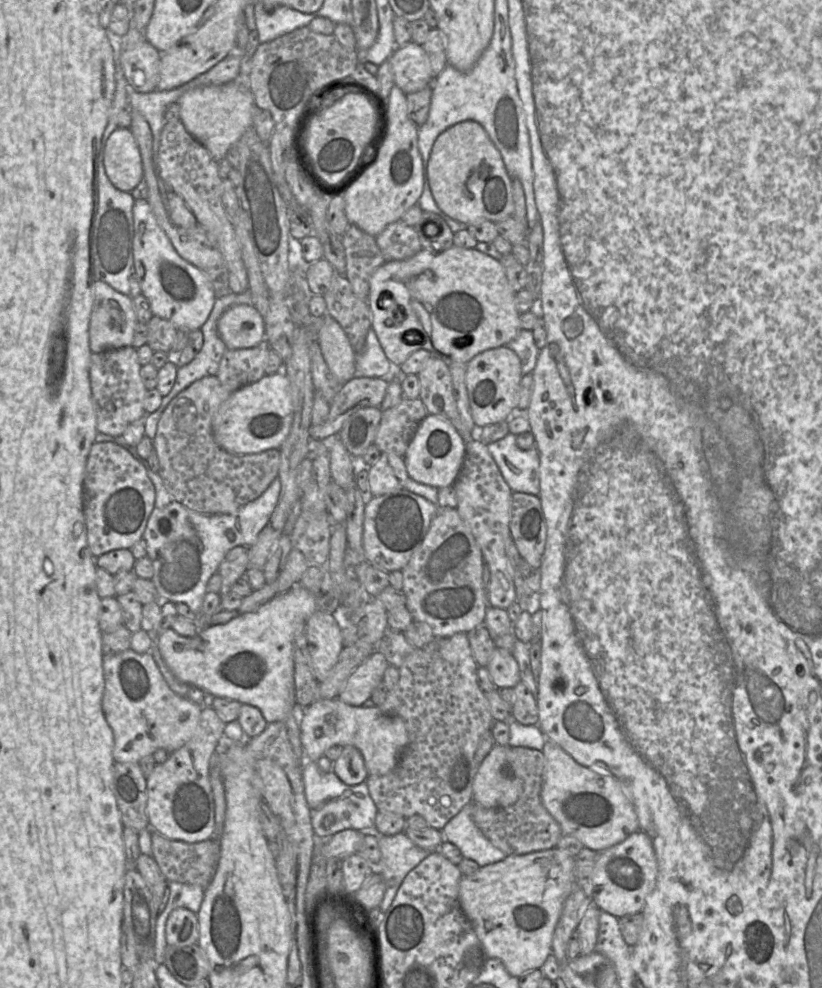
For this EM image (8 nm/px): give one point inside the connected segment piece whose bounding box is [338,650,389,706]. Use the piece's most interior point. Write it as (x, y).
(358, 688)

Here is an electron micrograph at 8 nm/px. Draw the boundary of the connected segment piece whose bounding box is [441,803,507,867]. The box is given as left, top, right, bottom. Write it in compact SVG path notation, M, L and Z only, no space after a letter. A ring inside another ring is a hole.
M472 803L465 805L441 830L443 841L453 843L464 858L474 860L480 867L501 861L506 853L495 847L476 826L472 819Z

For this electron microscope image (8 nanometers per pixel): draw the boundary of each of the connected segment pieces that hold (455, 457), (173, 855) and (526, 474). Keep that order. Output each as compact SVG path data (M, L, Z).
M428 414L420 423L404 461L408 475L413 480L436 487L453 486L464 461L466 442L453 424L445 417Z
M151 830L151 847L152 857L166 880L183 884L196 884L203 888L206 888L210 883L220 855L220 845L215 837L201 842L187 843L168 839Z
M508 433L504 438L489 443L488 450L499 467L512 493L540 495L540 455L536 448L521 450L517 446L517 435Z

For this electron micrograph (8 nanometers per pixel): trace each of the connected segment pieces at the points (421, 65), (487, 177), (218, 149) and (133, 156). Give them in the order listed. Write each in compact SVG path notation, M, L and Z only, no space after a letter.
M414 42L398 46L388 58L395 86L405 94L421 91L435 79L427 53Z
M475 121L460 122L437 137L428 161L428 179L436 205L459 223L497 223L513 216L512 179L499 151Z
M230 82L198 87L184 93L177 103L185 130L207 149L216 162L225 159L227 151L253 126L255 103L250 86Z
M118 128L109 136L104 167L110 182L120 191L131 192L141 182L142 160L131 130Z

